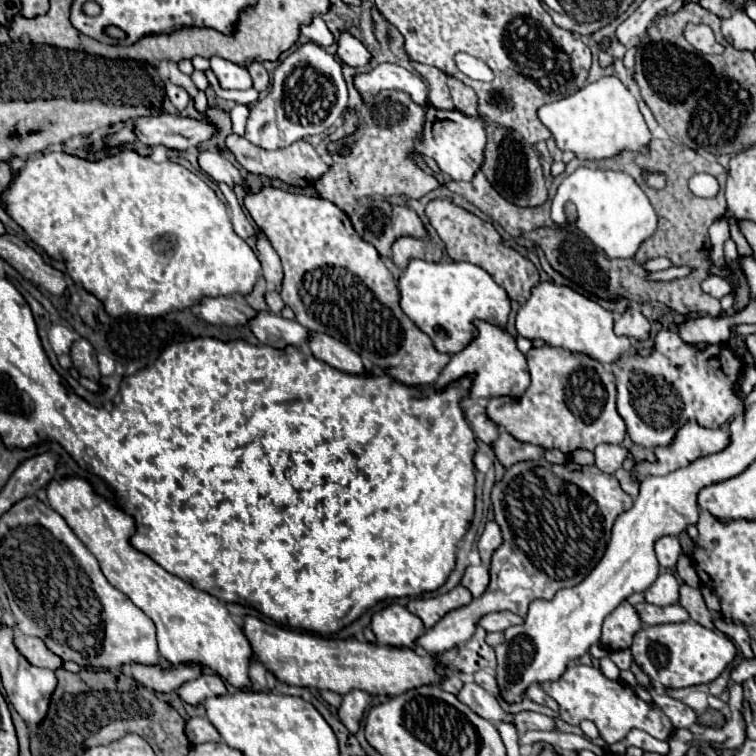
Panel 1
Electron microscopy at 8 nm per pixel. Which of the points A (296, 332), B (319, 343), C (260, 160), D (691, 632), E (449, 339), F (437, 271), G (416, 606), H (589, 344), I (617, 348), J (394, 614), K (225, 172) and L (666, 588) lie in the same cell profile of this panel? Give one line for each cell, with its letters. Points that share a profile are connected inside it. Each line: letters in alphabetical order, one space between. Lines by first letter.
A
B
C
D
E F
G
H I
J
K
L

